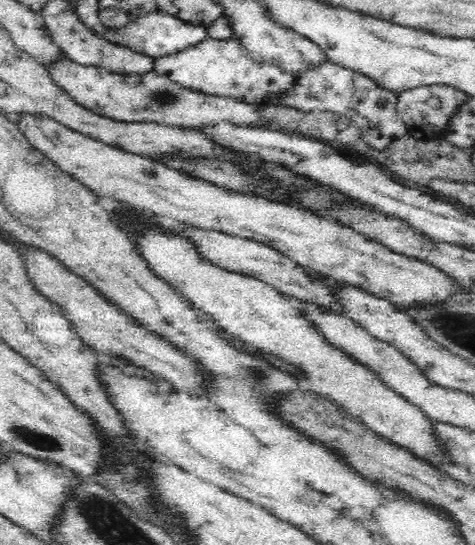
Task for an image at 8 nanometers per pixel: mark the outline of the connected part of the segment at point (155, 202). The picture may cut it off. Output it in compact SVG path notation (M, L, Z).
M24 113L18 114L17 128L21 135L34 149L43 153L50 161L53 161L63 172L69 173L76 181L85 185L100 197L112 197L125 206L131 206L134 210L159 217L169 223L194 226L198 229L214 229L222 233L236 234L238 237L250 238L272 246L286 257L292 258L299 263L306 273L330 276L338 281L350 282L352 285L360 286L364 290L370 290L382 298L390 300L398 309L405 309L414 302L440 302L453 294L458 288L458 283L427 263L411 259L405 255L392 253L387 247L375 243L371 239L354 230L334 224L334 222L320 218L309 211L303 211L296 207L289 207L285 203L268 201L261 197L246 197L229 193L221 187L215 187L211 183L205 183L200 179L193 179L183 175L175 169L168 169L152 157L141 156L130 153L88 134L80 133L70 126L62 124L56 118L44 116L44 114Z

